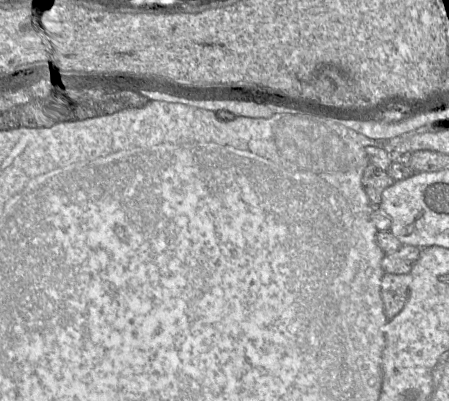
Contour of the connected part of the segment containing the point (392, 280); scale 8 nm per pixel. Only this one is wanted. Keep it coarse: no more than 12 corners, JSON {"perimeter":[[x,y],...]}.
{"perimeter":[[384,275],[381,299],[392,320],[405,305],[410,275]]}

